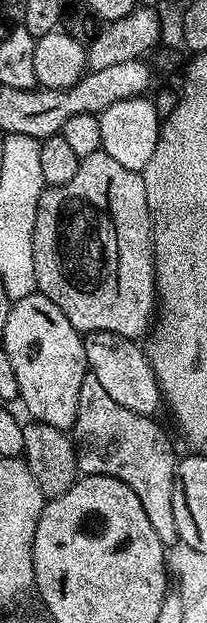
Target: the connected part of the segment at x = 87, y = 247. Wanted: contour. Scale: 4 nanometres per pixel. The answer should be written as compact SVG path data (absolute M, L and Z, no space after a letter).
M101 149L97 153L89 153L89 157L80 159L76 175L66 185L47 187L41 193L41 201L37 205L37 221L33 229L33 265L37 291L49 301L53 301L58 309L65 313L65 317L69 319L69 325L73 325L81 333L108 331L132 340L142 340L148 334L153 323L153 316L157 311L155 264L151 253L151 214L145 197L145 181L142 174L133 169L125 169L125 165L113 161L113 157L109 157L109 153Z

